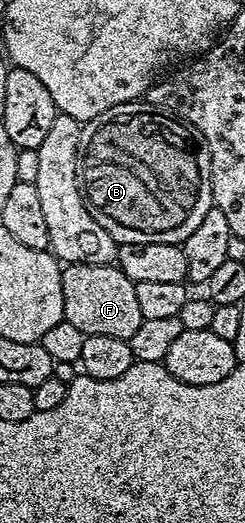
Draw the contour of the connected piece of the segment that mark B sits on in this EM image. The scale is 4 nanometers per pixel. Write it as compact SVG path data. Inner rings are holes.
M136 101L105 109L101 117L82 124L79 133L77 160L79 185L87 212L121 243L182 244L201 225L211 202L211 154L205 137L191 123L162 107L146 101Z

